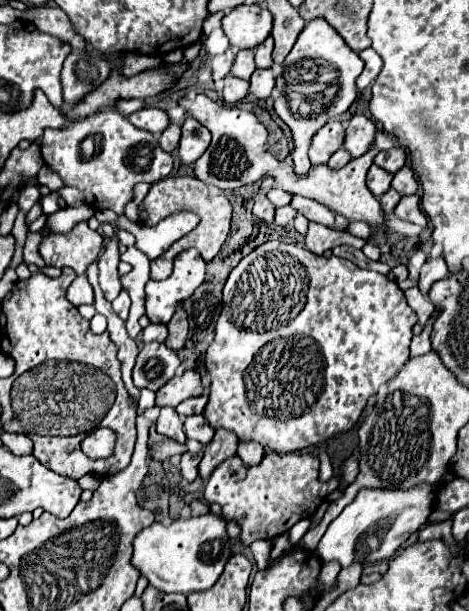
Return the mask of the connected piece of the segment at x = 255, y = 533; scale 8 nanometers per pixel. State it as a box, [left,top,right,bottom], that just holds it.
[205,451,339,545]

